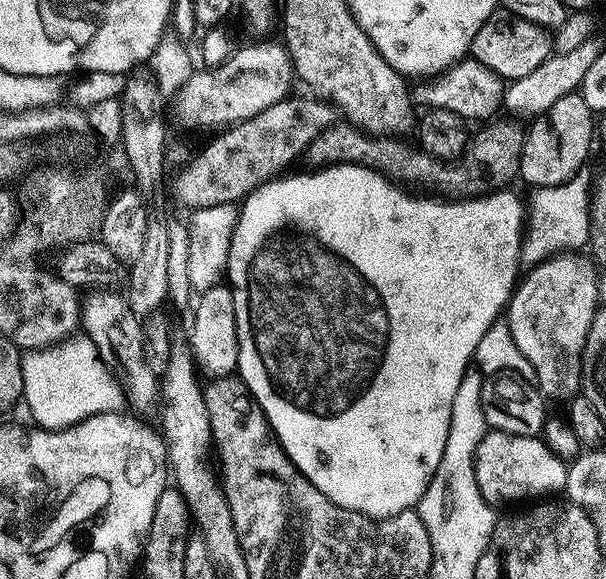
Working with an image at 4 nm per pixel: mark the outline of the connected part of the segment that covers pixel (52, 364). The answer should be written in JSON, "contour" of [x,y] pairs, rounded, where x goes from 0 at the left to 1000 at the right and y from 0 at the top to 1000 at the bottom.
{"contour":[[[111,580],[83,598],[63,604],[45,604],[36,613],[36,641],[40,642],[40,701],[50,706],[61,734],[73,743],[104,743],[107,736],[124,736],[132,725],[150,722],[155,715],[195,712],[210,699],[201,661],[190,641],[172,629],[172,622],[158,608],[158,594],[140,580]]]}

